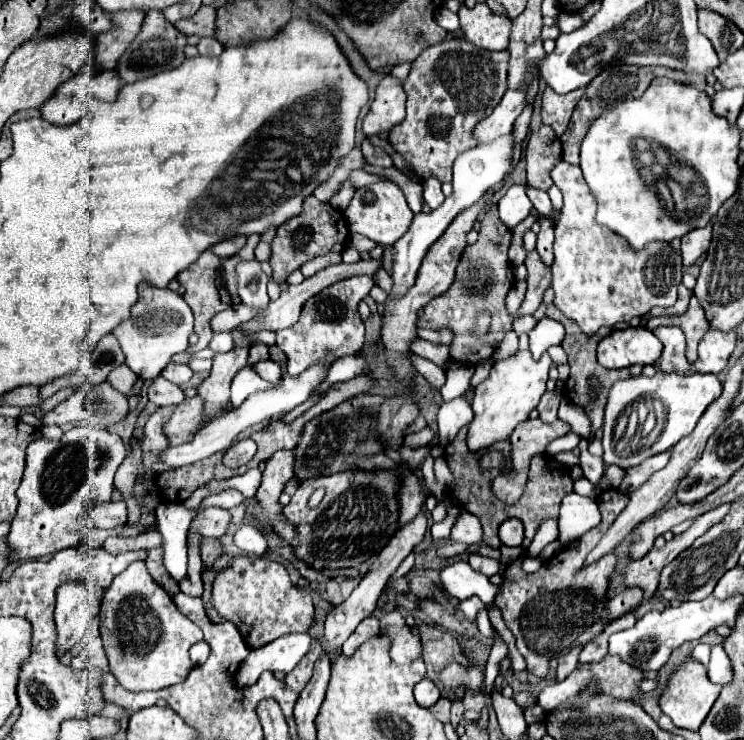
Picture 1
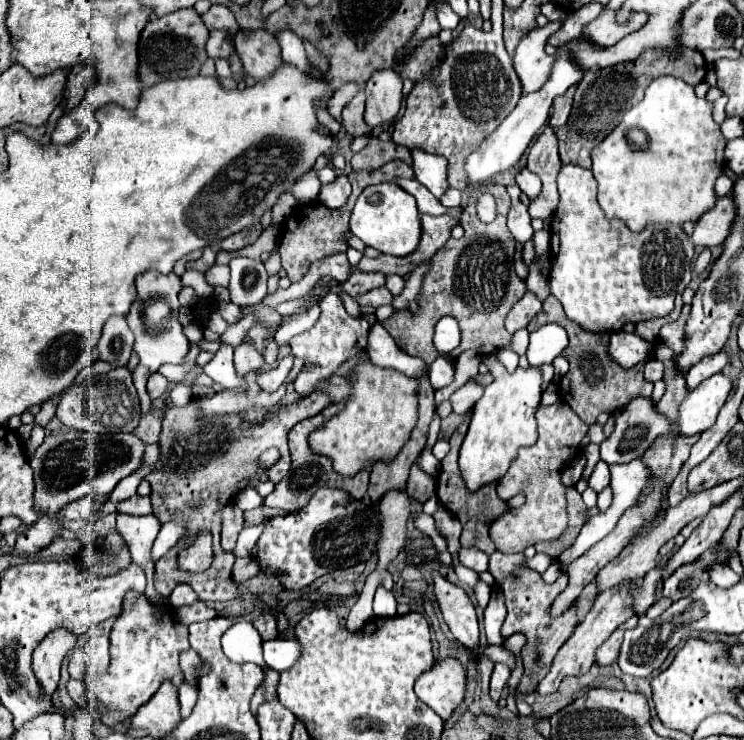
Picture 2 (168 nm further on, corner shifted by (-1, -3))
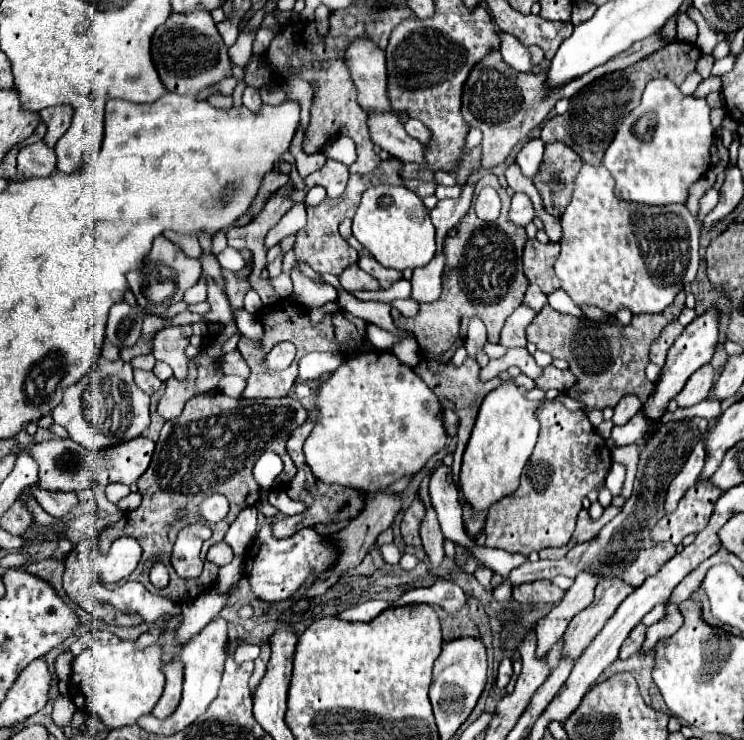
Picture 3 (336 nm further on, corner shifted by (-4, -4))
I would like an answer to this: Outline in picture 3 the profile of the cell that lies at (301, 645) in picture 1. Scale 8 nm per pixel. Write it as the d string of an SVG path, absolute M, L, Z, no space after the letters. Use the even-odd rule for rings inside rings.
M243 643L243 645L237 645L235 651L233 651L233 661L235 663L245 663L245 661L255 661L259 657L259 645L249 645L249 643Z

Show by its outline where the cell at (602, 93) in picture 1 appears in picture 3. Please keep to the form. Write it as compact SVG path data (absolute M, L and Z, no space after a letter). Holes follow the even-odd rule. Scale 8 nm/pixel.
M675 41L675 43L659 49L657 53L651 53L649 57L633 63L627 69L621 69L621 71L615 71L615 73L595 79L593 83L589 83L583 91L579 91L571 99L571 105L573 105L571 111L567 111L563 115L555 115L553 119L545 121L545 125L541 129L541 139L545 143L563 141L571 149L575 149L575 153L579 153L579 157L585 163L599 167L609 143L613 141L617 127L639 105L645 85L655 77L667 77L675 85L681 85L683 79L695 71L695 63L697 63L699 55L701 55L701 51L697 45Z

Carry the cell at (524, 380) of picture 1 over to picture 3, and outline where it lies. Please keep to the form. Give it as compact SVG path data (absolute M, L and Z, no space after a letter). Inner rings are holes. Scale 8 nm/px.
M505 381L501 387L497 387L483 399L471 439L463 453L463 465L459 473L463 499L475 511L487 511L493 503L517 491L519 475L537 443L537 407L539 401L527 401L525 393L511 381Z

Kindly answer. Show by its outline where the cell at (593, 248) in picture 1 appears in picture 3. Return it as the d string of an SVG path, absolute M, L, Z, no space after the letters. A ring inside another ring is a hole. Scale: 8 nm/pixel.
M583 165L571 203L563 217L561 253L555 261L555 273L575 305L595 305L605 313L615 313L619 307L629 307L637 313L659 313L679 293L689 287L699 267L699 225L685 205L643 205L617 199L613 181L605 167Z

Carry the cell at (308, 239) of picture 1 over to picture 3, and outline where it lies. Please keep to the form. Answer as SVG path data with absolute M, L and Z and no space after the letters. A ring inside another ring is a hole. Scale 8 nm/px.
M387 159L387 161L381 161L377 169L373 169L371 173L367 175L351 175L349 181L347 181L347 189L345 193L339 197L339 199L323 199L319 205L313 205L313 207L307 207L307 225L297 233L297 241L295 241L295 253L297 257L305 259L313 271L325 275L335 275L339 277L343 273L343 269L347 269L349 265L357 263L357 251L339 235L339 223L347 217L353 217L355 215L355 209L359 207L359 201L361 201L361 195L365 189L373 187L373 185L404 185L408 189L416 193L421 199L423 197L429 197L435 193L435 183L421 183L419 180L401 179L399 177L399 161L395 159Z

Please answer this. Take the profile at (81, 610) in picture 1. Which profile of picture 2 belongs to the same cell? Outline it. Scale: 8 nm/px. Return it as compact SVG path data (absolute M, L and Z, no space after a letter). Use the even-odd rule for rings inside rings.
M56 628L52 630L36 648L32 656L32 668L36 672L36 678L40 680L42 688L52 694L60 680L60 666L70 648L74 648L78 642L78 636L68 628Z

